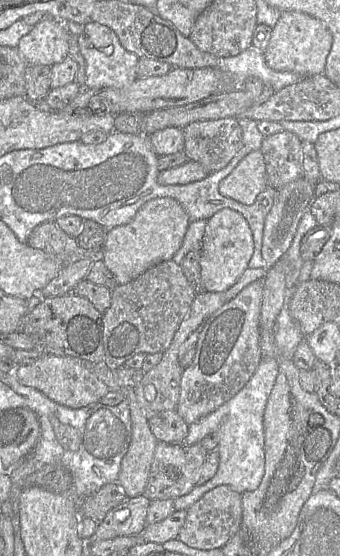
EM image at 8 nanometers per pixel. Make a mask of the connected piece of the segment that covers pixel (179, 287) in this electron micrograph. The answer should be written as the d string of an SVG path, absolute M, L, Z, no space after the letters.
M172 259L160 262L127 284L111 290L111 305L102 314L104 361L117 370L138 353L163 353L170 346L190 310L195 292L179 264Z

